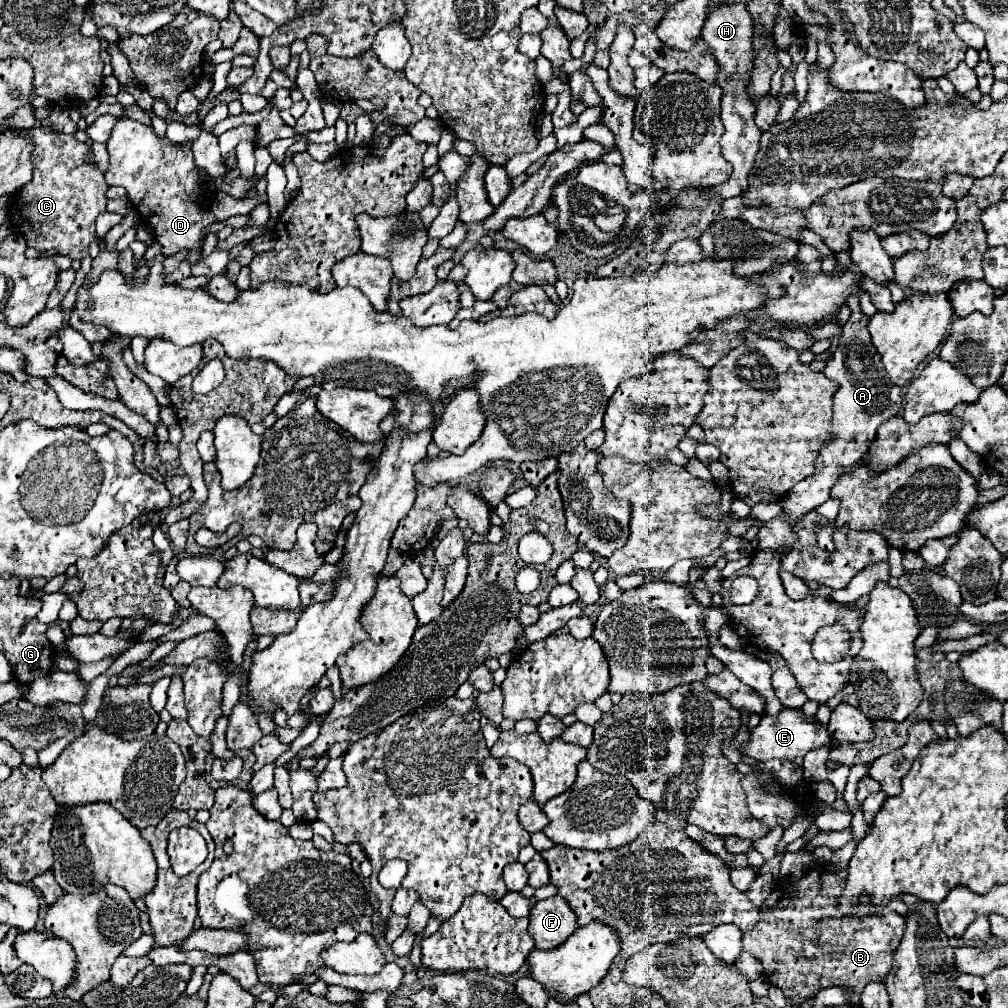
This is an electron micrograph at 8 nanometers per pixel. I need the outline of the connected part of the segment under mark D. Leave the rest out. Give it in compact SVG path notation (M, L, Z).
M121 117L113 127L111 139L107 141L107 151L107 185L121 185L127 189L129 201L137 209L141 221L155 235L155 241L161 245L161 253L165 257L171 257L187 249L185 261L189 265L201 261L203 241L207 237L205 229L217 223L217 217L213 215L209 205L201 203L201 197L209 191L209 183L197 173L191 143L171 143L169 139L161 139L153 131L153 127Z

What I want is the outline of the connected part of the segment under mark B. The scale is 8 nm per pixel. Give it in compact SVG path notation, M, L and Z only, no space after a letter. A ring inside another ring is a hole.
M815 865L790 887L789 884L775 887L759 909L761 921L745 933L743 949L761 959L765 979L779 987L791 1005L803 1005L821 989L845 987L851 993L849 1003L859 1007L863 987L869 981L883 981L891 971L891 955L903 939L905 919L897 913L863 917L841 915L837 897L821 889L843 887L839 877ZM811 875L821 875L821 879L811 879Z

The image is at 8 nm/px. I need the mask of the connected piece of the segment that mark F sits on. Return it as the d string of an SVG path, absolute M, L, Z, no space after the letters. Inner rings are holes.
M559 895L537 901L531 909L529 921L529 935L533 935L537 949L555 949L577 929L573 909L569 909Z

